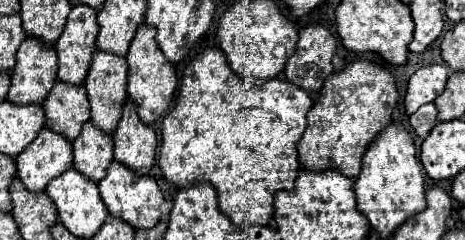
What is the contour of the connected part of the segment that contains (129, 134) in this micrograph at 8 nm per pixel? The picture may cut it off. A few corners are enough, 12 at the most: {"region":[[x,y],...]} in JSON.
{"region":[[128,98],[114,132],[114,158],[148,174],[156,132]]}

